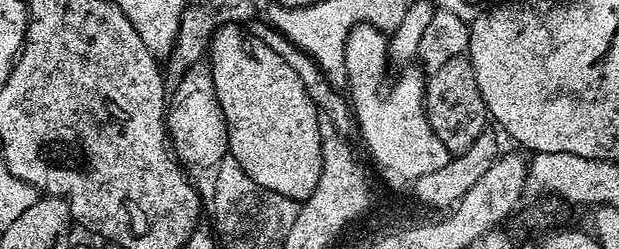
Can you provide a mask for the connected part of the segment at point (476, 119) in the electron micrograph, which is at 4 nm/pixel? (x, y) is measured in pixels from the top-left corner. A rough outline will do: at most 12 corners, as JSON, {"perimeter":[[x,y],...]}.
{"perimeter":[[469,57],[429,75],[424,105],[432,132],[460,155],[487,129]]}

